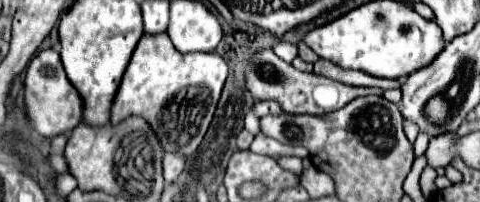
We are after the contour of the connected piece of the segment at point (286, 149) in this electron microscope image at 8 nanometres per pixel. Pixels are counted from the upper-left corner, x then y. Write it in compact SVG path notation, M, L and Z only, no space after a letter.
M261 131L255 135L251 147L249 147L253 153L259 153L259 155L297 155L297 157L309 157L309 151L305 147L293 147L293 145L281 145L279 141L263 135Z

